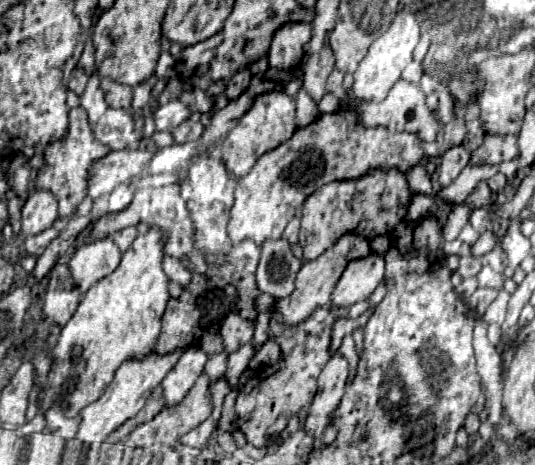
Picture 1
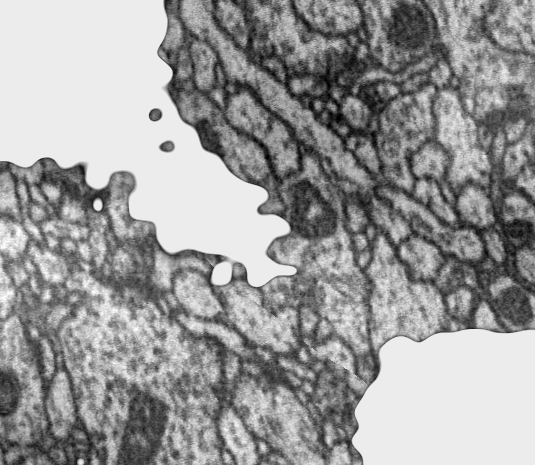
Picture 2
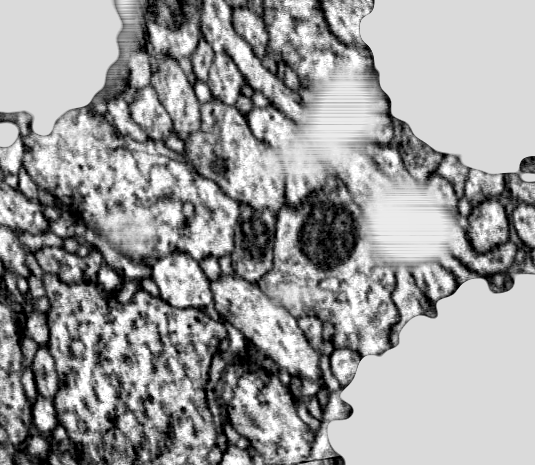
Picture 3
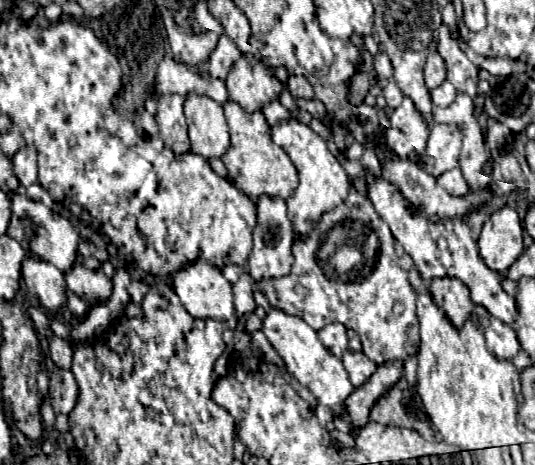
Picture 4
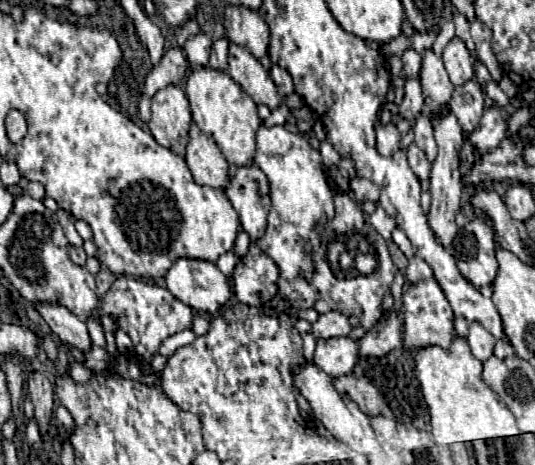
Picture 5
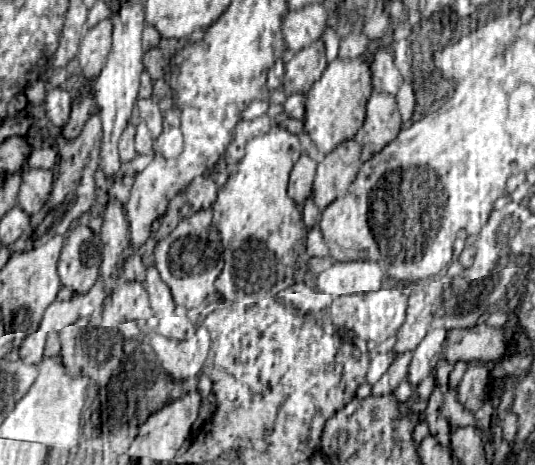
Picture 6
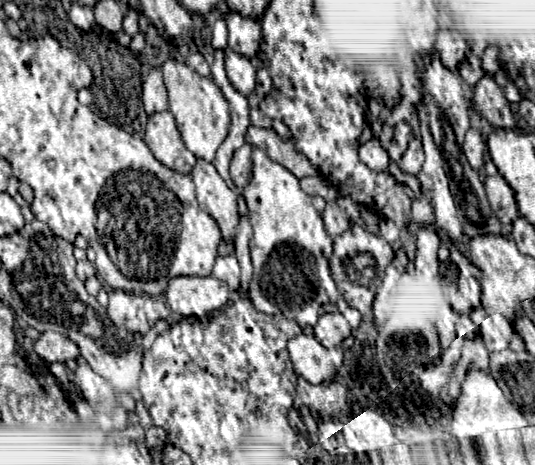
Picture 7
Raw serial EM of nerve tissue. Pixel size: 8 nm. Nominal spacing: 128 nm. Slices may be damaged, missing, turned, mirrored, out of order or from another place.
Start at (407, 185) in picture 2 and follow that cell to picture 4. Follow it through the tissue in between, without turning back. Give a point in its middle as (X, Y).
(409, 131)

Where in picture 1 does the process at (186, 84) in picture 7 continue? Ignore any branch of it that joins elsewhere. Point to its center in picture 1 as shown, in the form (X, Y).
(335, 147)

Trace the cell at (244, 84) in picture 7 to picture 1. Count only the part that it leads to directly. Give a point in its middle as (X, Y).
(318, 67)

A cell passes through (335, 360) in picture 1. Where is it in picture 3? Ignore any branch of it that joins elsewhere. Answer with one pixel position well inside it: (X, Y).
(236, 461)

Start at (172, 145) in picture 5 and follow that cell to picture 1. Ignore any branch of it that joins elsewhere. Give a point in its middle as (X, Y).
(403, 110)

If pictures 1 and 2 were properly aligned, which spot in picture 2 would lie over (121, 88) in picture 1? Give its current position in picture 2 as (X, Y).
(397, 77)

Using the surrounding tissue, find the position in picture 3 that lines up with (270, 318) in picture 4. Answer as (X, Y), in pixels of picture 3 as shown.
(252, 310)

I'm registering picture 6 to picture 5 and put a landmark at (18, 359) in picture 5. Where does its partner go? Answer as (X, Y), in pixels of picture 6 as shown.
(496, 362)

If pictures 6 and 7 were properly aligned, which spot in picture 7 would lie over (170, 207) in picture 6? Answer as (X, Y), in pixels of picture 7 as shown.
(373, 217)

